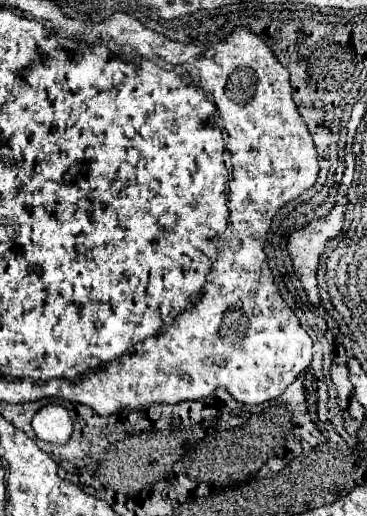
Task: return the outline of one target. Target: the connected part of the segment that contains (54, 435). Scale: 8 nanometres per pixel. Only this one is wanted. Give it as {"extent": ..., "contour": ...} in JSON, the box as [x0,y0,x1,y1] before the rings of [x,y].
{"extent":[32,404,72,444],"contour":[[[48,404],[34,414],[32,428],[40,440],[52,444],[66,444],[72,434],[72,420],[66,408],[58,404]]]}

